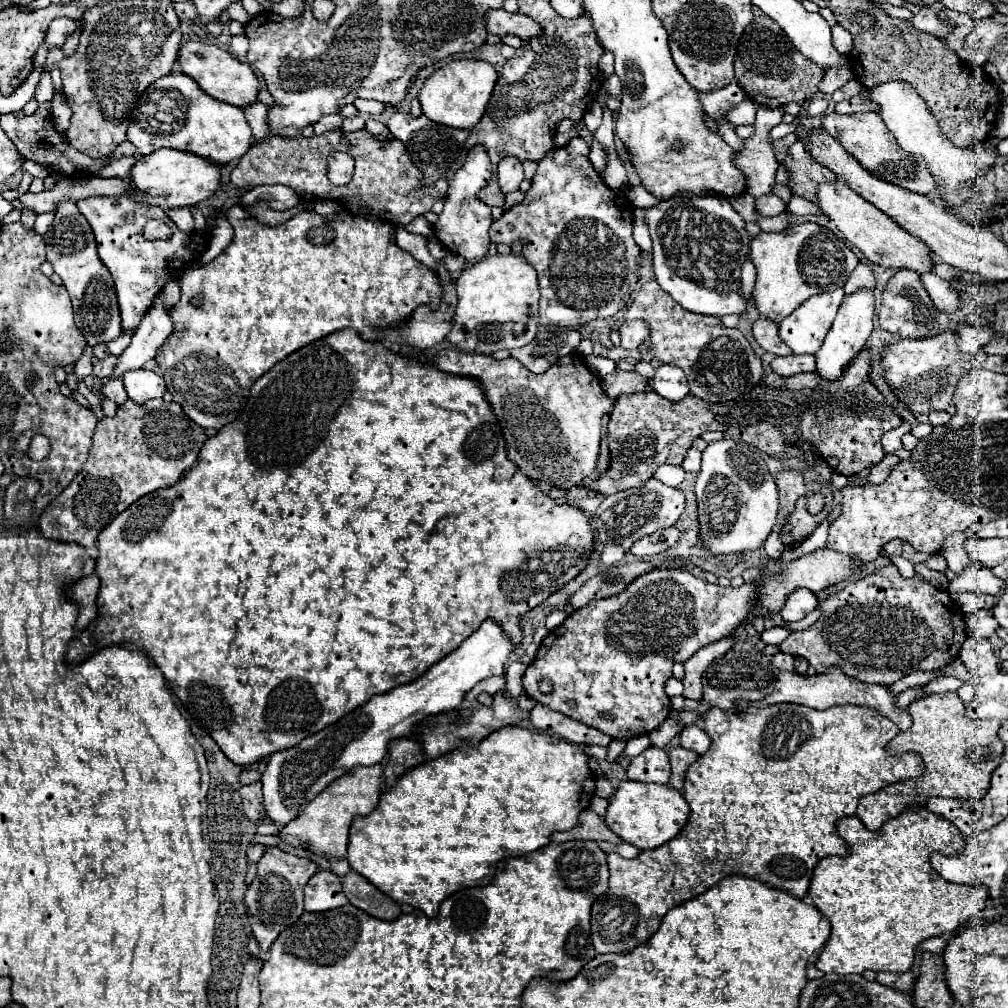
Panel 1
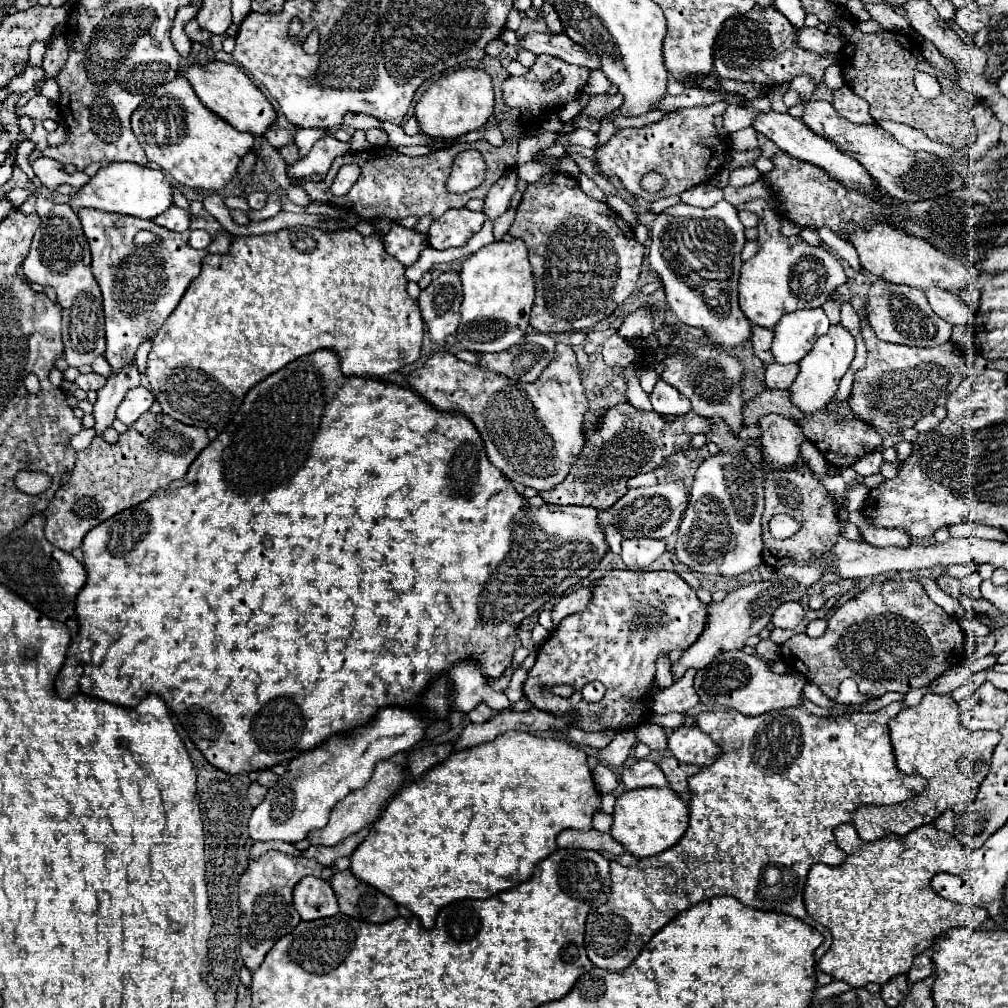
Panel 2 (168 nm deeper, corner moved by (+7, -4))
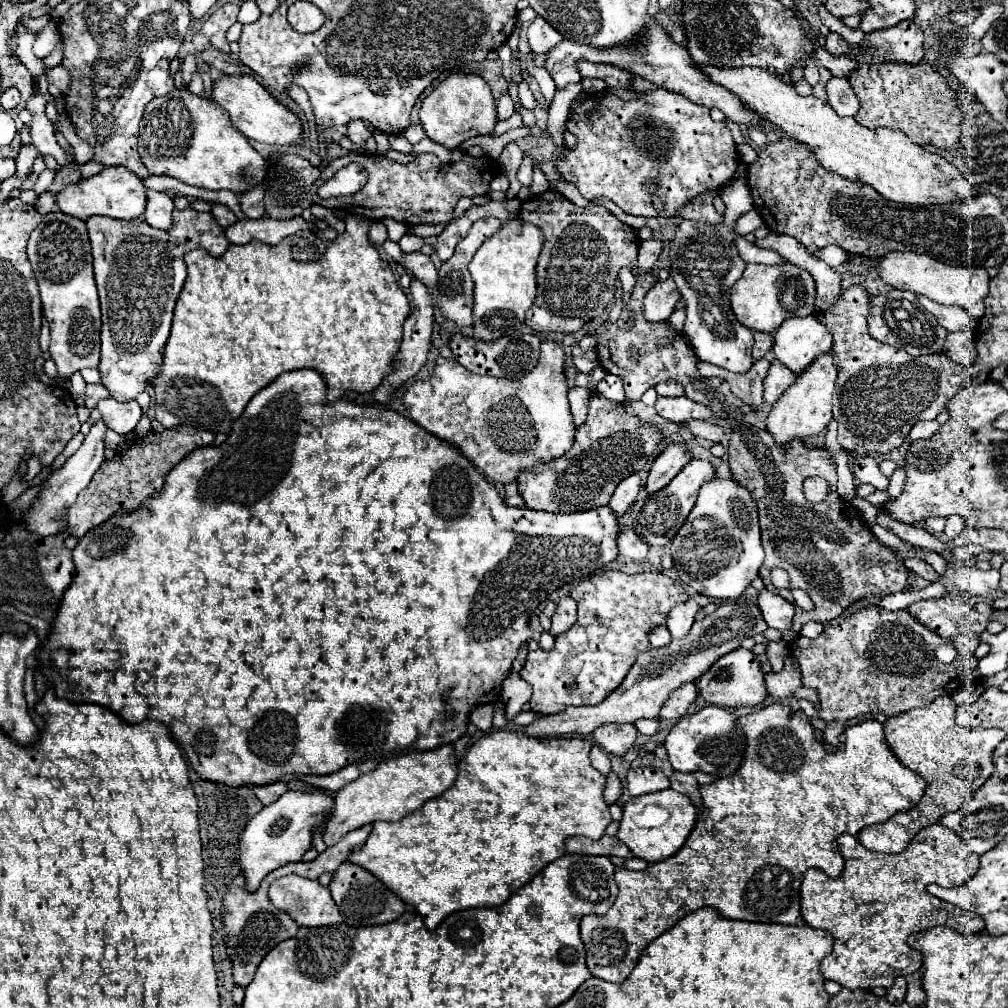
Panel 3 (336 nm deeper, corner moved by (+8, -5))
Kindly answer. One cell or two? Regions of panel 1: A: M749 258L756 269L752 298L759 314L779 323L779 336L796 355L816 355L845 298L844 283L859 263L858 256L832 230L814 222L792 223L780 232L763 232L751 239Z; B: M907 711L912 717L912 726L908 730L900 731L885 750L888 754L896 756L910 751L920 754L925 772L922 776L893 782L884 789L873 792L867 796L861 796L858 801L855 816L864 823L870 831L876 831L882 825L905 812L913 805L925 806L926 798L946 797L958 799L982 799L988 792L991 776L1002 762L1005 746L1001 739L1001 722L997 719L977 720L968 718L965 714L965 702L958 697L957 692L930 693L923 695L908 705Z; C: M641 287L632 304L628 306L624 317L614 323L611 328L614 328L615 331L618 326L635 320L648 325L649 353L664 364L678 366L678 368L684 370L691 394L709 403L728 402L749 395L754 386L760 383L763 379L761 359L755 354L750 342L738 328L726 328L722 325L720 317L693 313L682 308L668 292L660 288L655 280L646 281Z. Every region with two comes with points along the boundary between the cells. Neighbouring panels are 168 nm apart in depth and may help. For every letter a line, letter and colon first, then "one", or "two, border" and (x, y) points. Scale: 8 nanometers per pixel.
A: two, border (842, 288), (825, 290), (807, 297), (778, 322)
B: one
C: one

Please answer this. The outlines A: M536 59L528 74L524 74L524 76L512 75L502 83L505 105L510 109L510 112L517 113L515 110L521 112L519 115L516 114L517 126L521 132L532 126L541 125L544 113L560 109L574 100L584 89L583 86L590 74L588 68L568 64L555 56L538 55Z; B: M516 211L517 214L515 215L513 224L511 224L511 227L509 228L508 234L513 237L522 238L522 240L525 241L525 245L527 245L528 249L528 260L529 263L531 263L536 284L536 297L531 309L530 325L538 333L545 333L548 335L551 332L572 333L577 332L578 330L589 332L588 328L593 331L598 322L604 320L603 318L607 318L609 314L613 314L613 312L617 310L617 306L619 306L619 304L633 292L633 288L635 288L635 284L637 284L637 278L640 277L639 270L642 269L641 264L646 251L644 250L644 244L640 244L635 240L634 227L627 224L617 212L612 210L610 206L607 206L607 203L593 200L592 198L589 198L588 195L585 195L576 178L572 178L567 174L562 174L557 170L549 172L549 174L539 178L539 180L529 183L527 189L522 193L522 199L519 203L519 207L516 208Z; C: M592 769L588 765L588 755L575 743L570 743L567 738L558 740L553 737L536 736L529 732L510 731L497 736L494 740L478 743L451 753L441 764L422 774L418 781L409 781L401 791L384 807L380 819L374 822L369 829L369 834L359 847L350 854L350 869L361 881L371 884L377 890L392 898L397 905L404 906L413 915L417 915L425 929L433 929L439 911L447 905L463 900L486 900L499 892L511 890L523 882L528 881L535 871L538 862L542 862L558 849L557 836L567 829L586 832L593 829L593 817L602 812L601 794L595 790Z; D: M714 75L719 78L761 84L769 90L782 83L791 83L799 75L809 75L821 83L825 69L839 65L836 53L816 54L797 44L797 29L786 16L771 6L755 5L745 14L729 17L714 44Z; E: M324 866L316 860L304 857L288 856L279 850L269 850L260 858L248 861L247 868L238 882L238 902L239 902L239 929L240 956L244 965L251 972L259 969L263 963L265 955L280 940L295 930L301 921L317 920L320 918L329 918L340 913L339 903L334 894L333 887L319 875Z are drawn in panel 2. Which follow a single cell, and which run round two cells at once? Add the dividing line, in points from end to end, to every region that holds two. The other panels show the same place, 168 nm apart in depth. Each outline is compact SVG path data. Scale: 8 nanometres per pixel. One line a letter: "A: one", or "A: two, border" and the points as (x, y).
A: one
B: one
C: one
D: one
E: two, border (318, 876), (315, 874), (304, 875), (292, 887), (292, 906), (302, 920)

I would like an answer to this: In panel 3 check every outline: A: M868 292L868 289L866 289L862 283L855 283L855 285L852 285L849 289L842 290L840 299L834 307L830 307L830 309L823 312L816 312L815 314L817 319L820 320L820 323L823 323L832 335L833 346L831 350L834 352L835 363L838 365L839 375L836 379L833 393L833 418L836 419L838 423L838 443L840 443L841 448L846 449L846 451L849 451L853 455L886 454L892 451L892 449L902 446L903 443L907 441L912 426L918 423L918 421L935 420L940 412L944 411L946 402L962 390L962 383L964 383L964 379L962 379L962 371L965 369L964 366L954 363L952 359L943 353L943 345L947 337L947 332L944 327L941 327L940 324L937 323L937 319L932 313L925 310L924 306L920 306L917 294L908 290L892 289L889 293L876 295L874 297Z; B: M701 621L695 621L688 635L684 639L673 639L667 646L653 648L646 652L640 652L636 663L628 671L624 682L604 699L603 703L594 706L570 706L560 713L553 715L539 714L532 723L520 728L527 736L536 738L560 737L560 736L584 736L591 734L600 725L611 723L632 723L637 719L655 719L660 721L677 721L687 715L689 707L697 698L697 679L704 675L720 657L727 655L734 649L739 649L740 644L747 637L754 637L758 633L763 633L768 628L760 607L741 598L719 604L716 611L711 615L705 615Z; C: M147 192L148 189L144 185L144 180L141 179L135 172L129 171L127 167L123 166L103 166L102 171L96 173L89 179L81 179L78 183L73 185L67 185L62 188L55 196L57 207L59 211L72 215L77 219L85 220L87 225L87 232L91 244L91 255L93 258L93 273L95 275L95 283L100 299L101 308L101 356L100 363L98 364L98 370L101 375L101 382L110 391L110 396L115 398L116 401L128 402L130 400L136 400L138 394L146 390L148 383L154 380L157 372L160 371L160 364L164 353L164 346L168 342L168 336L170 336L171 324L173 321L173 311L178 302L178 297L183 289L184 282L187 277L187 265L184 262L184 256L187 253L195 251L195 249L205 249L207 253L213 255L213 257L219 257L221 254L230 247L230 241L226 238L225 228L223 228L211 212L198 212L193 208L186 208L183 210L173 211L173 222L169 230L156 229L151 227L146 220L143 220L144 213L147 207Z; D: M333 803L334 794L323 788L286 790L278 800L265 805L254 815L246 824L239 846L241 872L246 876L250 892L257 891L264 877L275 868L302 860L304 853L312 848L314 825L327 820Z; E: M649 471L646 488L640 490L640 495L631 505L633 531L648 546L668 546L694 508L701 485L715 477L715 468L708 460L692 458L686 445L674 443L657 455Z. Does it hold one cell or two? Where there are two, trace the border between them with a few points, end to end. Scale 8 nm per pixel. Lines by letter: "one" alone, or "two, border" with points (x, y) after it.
A: two, border (871, 296), (868, 300), (866, 326), (872, 337), (913, 355), (942, 352)
B: two, border (695, 683), (688, 681), (678, 686), (661, 706), (658, 713), (659, 716)
C: two, border (85, 220), (94, 214), (123, 219), (139, 218), (142, 220)
D: one
E: two, border (693, 458), (663, 487), (653, 492), (645, 489)

